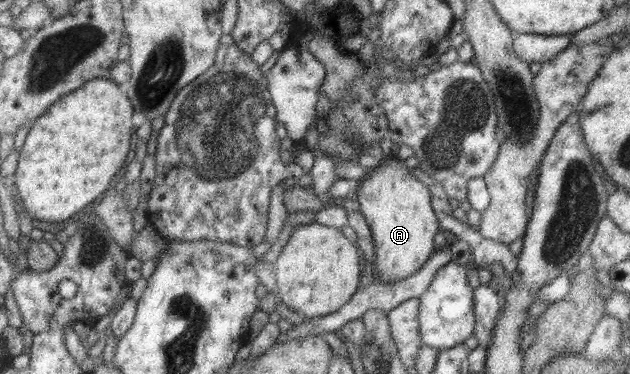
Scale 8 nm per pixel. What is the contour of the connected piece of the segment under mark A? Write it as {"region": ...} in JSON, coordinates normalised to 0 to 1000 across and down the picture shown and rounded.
{"region":[[[621,420],[570,481],[565,500],[570,564],[584,596],[594,660],[595,754],[617,757],[660,727],[690,671],[689,626],[697,615],[683,511],[652,468],[638,428]]]}

